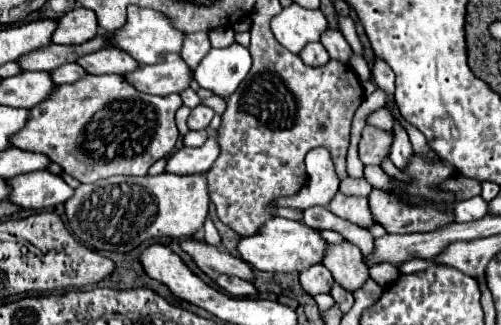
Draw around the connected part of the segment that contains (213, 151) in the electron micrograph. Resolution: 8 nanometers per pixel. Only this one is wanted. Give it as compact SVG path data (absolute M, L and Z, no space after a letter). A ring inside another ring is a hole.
M213 136L201 148L197 148L197 152L191 152L191 148L181 148L175 154L171 154L167 158L165 172L179 176L205 174L217 160L217 154L219 154L219 144L217 138Z

